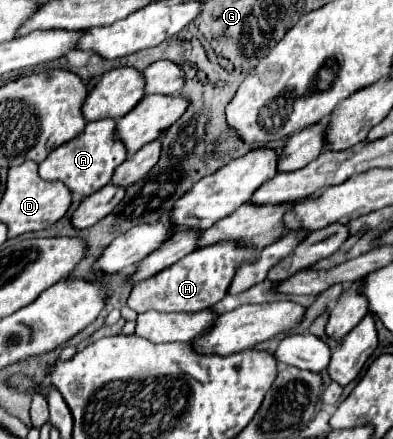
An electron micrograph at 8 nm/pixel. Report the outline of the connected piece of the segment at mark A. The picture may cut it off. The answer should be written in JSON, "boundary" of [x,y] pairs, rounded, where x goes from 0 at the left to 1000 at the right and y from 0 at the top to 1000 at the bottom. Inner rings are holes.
{"boundary":[[[260,271],[224,280],[219,294],[188,312],[183,321],[142,335],[117,367],[102,371],[97,394],[112,412],[158,412],[183,440],[204,449],[224,449],[280,417],[290,385],[321,362],[321,339],[305,330],[305,321],[290,317],[290,271]]]}

